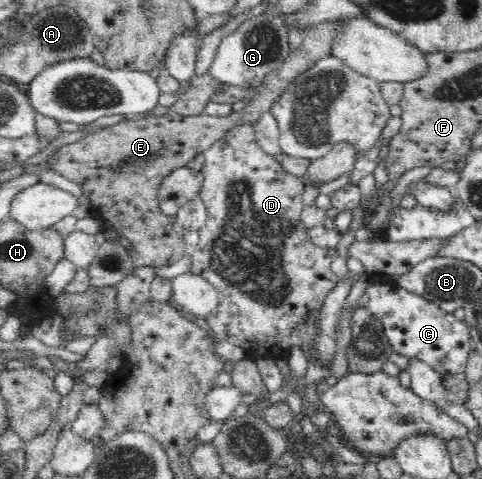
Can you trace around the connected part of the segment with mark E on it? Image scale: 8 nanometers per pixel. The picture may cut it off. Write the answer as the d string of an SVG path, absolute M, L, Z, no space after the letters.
M355 17L335 18L308 27L301 44L292 50L277 70L266 76L262 93L254 96L242 111L233 111L224 117L213 117L204 112L197 116L167 112L162 116L149 114L134 119L131 117L91 132L73 144L57 148L45 162L45 168L81 186L91 209L97 210L101 218L111 222L111 227L131 242L139 265L151 268L169 266L190 251L184 242L186 231L183 226L174 217L164 216L160 212L157 196L163 180L177 168L187 167L189 161L205 153L235 124L255 124L266 112L270 112L271 105L296 76L322 58L332 55L338 32L353 19Z

